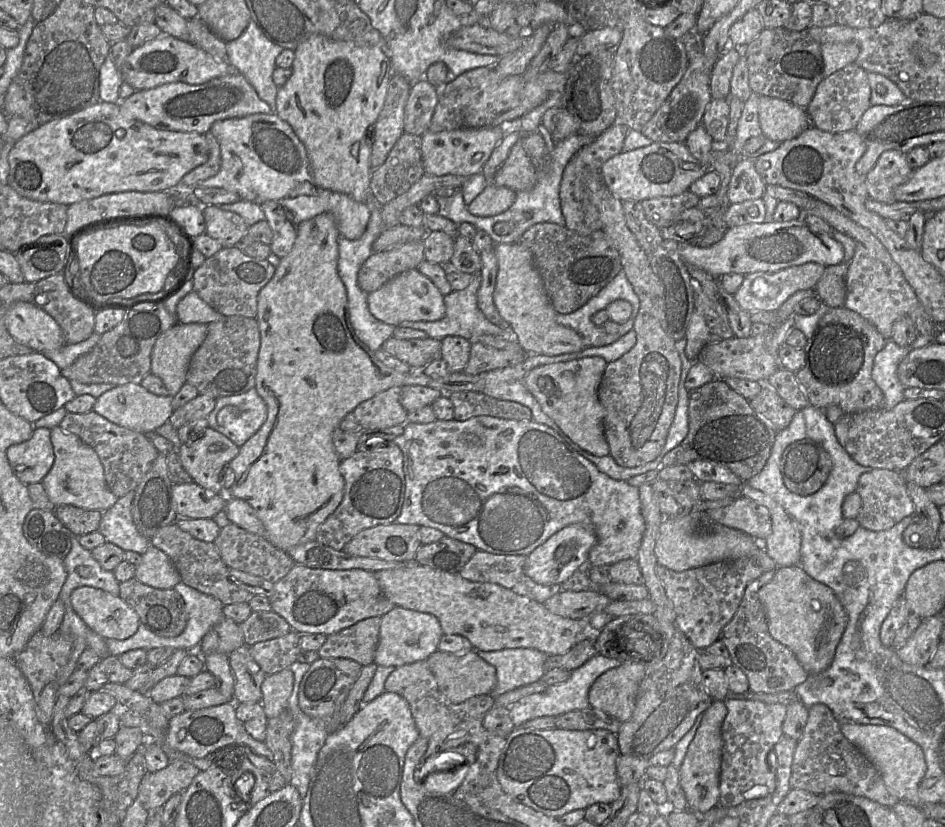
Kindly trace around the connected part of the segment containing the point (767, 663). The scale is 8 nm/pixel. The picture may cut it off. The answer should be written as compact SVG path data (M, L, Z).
M777 567L774 570L764 572L747 585L735 615L723 628L720 635L720 640L729 651L731 664L745 673L750 691L754 693L772 694L790 691L804 683L810 675L801 666L793 652L776 641L768 630L758 591L771 581L776 570Z

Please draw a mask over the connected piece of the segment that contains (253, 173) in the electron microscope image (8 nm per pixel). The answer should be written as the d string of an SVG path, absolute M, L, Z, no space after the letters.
M256 113L239 118L215 121L209 132L219 142L221 165L218 173L196 183L196 187L218 187L235 192L241 200L262 204L274 201L284 207L298 225L319 214L333 216L340 237L359 239L366 231L371 209L347 194L319 188L315 185L305 146L292 127L276 114Z

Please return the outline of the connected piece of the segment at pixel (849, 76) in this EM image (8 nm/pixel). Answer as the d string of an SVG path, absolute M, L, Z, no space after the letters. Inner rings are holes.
M851 63L827 76L817 86L806 110L813 126L829 133L840 133L855 130L862 115L871 106L870 99L868 72L861 66Z

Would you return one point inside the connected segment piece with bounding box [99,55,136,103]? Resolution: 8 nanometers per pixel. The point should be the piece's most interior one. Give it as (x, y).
(111, 85)

